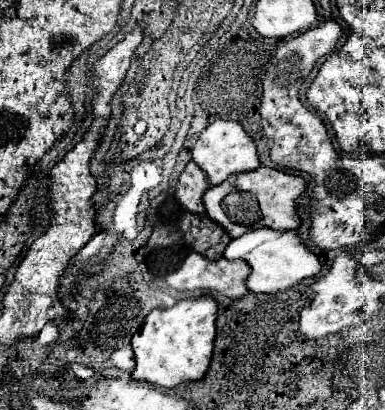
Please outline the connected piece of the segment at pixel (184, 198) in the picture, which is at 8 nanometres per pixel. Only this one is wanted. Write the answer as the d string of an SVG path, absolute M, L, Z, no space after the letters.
M190 160L184 172L180 174L180 180L176 186L176 198L186 210L194 214L204 214L202 196L208 188L210 188L210 182L206 178L206 172L202 172L202 168L198 168L198 164Z

